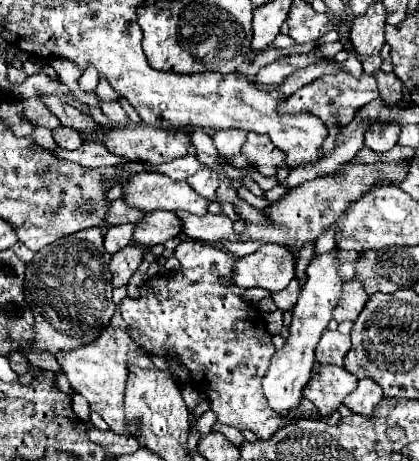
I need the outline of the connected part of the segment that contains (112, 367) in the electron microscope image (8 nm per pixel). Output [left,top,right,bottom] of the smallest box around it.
[54,296,154,434]

